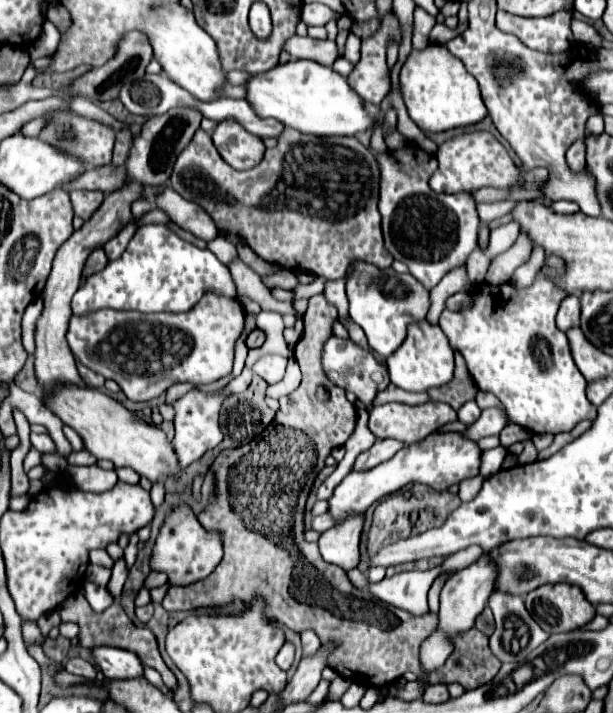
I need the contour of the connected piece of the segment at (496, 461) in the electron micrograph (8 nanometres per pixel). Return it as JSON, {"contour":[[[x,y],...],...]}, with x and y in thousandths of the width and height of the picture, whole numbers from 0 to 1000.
{"contour":[[[819,626],[803,628],[803,631],[793,631],[793,634],[786,637],[783,665],[786,665],[790,670],[796,670],[796,665],[803,665],[803,662],[809,665],[809,662],[819,656],[819,648],[822,648],[825,637],[829,637],[829,631],[825,631],[825,628],[819,628]]]}

